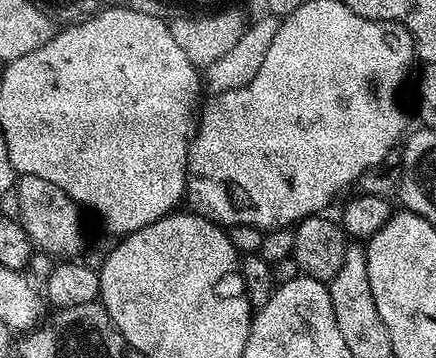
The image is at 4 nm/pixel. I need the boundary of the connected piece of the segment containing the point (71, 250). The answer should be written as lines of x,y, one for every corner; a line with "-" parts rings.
22,177
17,182
18,209
23,229
35,248
51,253
54,259
74,259
82,249
82,216
83,210
56,183
48,183
48,179

